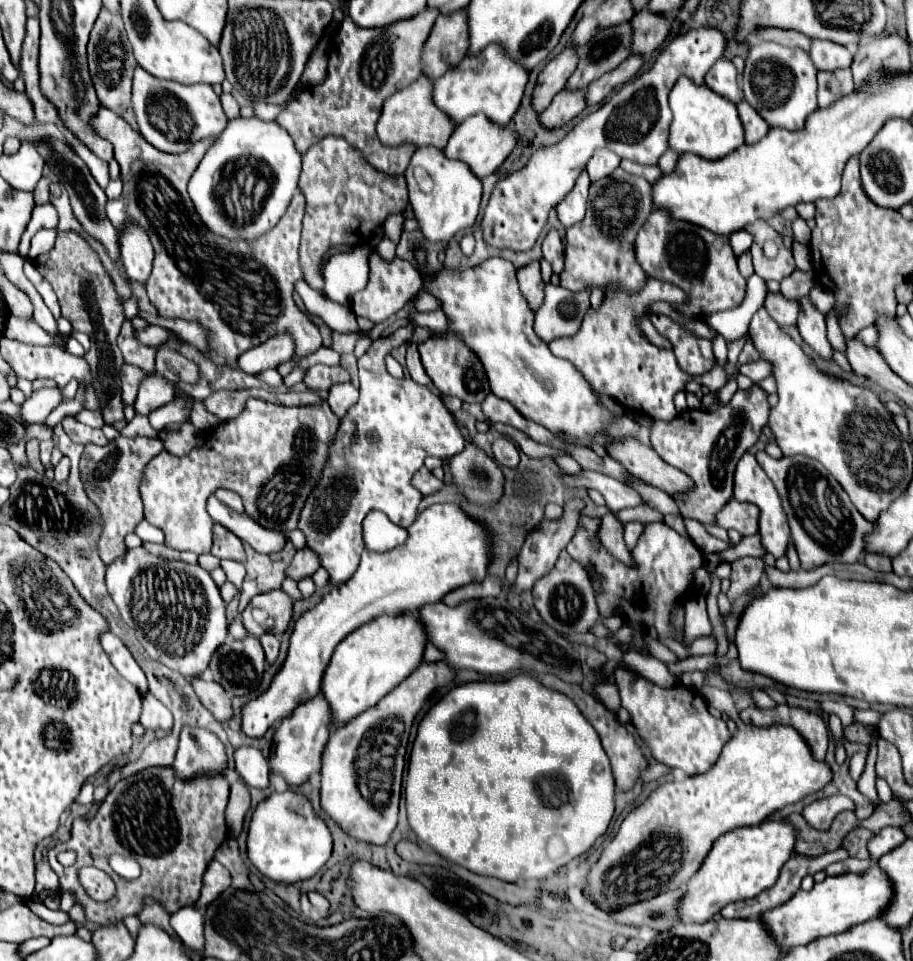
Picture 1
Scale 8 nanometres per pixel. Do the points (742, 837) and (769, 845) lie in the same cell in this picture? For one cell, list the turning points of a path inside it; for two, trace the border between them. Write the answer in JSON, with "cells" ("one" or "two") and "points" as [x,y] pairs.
{"cells":"one","points":[[753,846]]}

